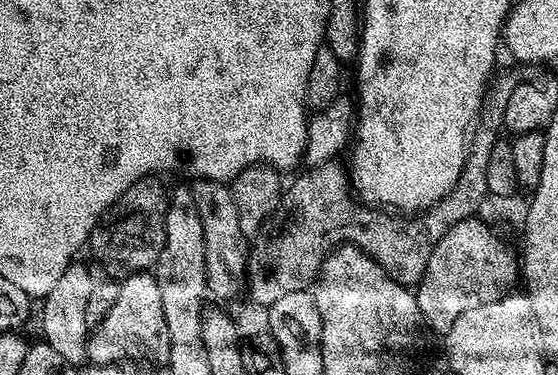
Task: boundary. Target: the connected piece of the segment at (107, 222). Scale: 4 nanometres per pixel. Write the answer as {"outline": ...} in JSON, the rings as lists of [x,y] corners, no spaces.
{"outline":[[[153,177],[134,181],[131,187],[113,205],[109,206],[108,212],[101,217],[101,220],[97,222],[96,227],[90,233],[90,238],[87,242],[88,246],[89,248],[91,247],[94,257],[99,261],[106,272],[104,274],[108,278],[124,279],[131,274],[146,272],[156,266],[159,252],[166,243],[165,225],[169,198],[167,189],[165,193],[164,187],[157,181],[160,180]]]}

